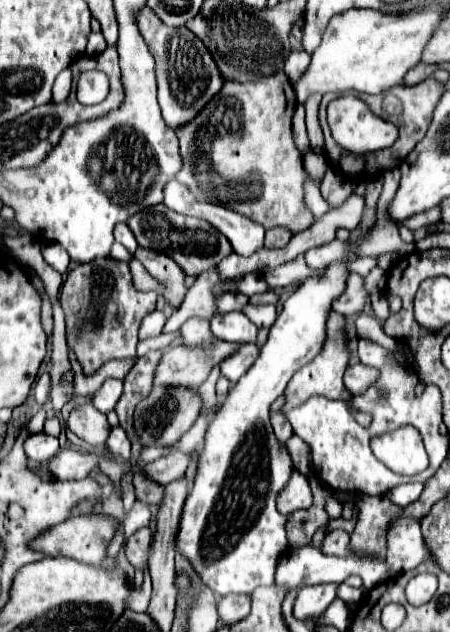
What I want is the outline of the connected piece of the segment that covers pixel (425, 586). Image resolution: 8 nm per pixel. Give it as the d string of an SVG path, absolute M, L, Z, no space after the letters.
M422 573L422 575L416 575L416 577L408 583L408 587L406 587L406 597L408 597L408 601L414 599L416 605L418 605L418 601L428 601L428 597L430 597L430 593L432 593L430 577L434 577L434 575Z

